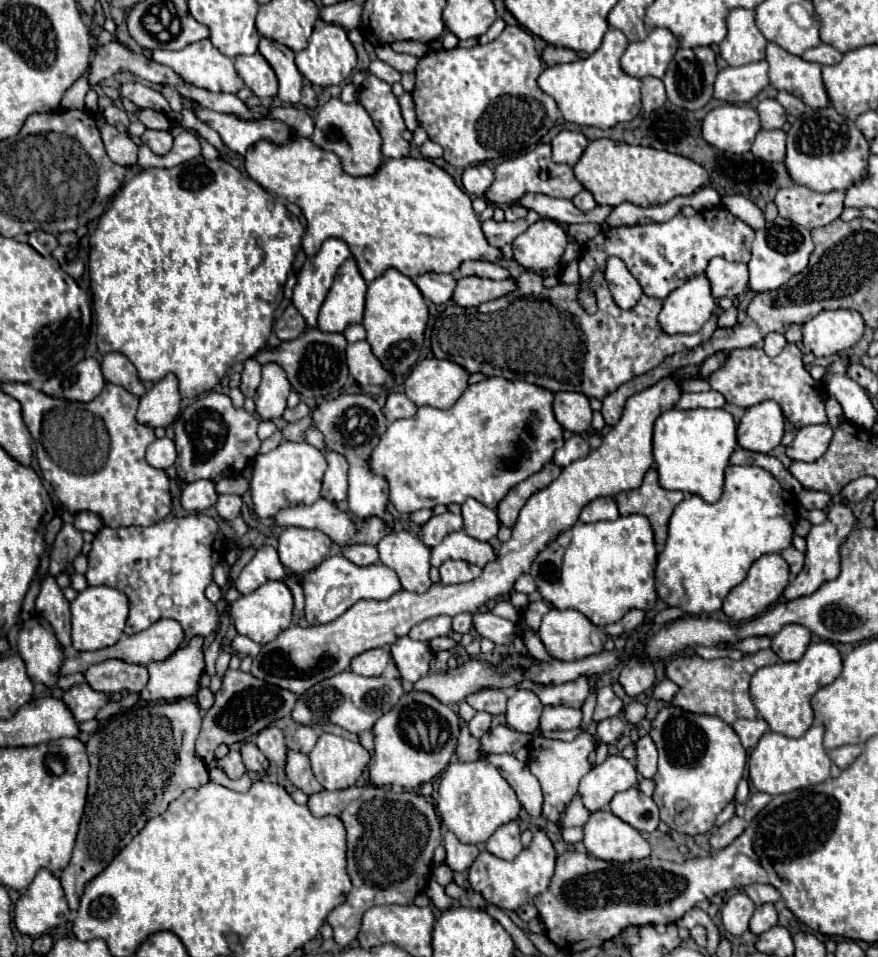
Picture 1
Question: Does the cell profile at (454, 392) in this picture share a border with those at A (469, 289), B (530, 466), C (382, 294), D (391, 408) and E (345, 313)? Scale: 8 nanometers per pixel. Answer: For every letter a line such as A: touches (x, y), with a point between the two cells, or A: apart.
A: apart
B: touches (449, 407)
C: touches (411, 369)
D: touches (409, 398)
E: apart

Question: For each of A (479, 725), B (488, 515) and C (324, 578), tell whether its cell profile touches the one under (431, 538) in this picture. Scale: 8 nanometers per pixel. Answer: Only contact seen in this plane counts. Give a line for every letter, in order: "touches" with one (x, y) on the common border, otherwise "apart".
A: apart
B: touches (462, 521)
C: apart

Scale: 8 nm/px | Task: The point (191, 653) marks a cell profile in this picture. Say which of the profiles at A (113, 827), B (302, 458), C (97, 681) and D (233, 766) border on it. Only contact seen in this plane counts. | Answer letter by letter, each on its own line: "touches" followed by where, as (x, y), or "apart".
A: touches (173, 700)
B: apart
C: touches (147, 681)
D: apart

